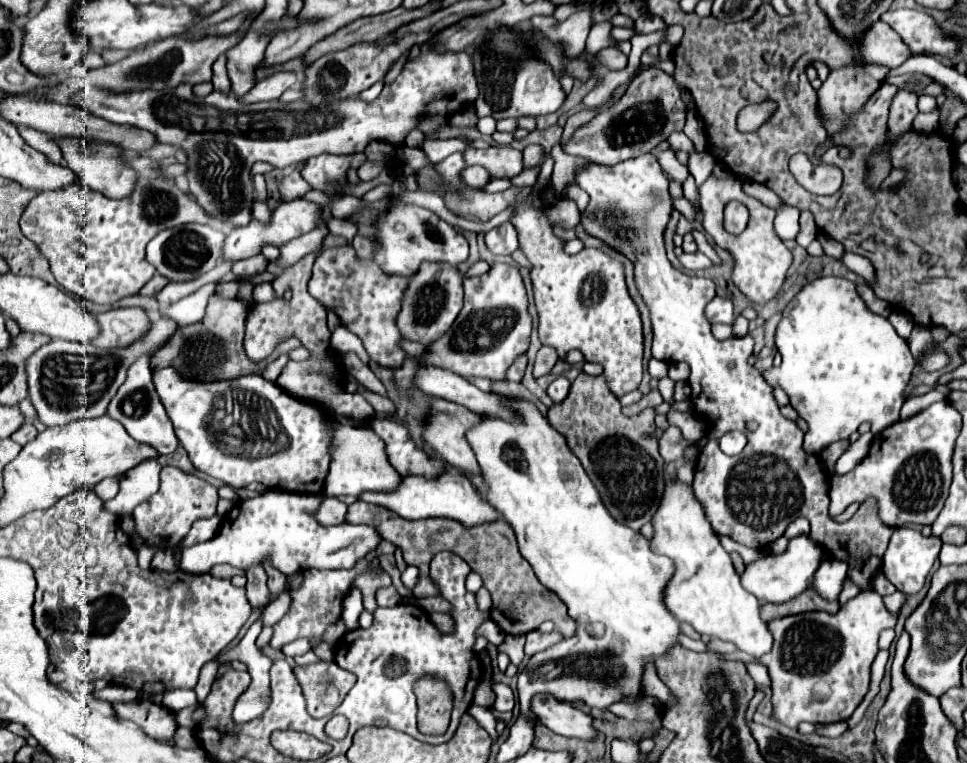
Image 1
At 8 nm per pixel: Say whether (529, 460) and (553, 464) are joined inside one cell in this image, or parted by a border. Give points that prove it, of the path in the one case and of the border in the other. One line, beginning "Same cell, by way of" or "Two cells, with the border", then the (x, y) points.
Same cell, by way of (541, 464)

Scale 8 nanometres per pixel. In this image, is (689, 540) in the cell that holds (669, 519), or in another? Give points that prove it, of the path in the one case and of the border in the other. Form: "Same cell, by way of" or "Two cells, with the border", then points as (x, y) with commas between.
Same cell, by way of (678, 531)

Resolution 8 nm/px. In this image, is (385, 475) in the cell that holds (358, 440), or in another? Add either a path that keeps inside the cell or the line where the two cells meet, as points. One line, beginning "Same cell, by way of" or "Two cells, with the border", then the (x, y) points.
Same cell, by way of (376, 457)

